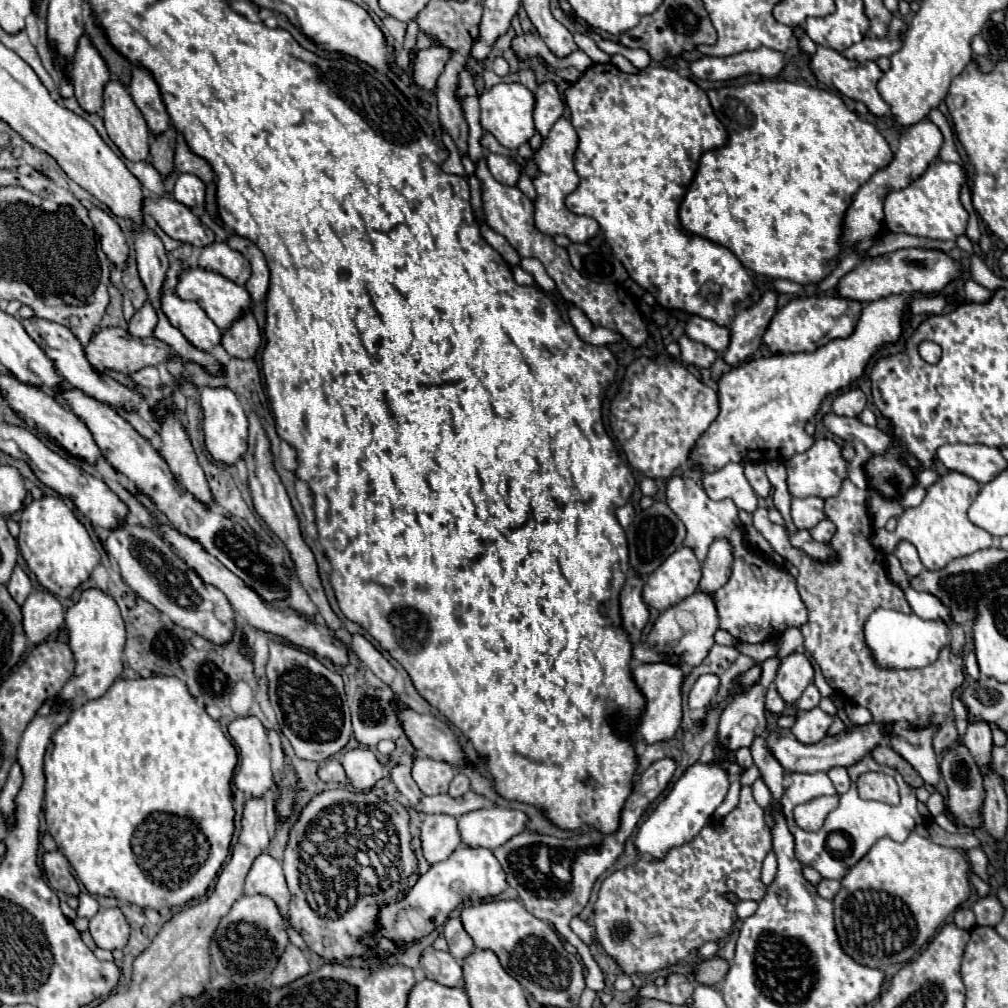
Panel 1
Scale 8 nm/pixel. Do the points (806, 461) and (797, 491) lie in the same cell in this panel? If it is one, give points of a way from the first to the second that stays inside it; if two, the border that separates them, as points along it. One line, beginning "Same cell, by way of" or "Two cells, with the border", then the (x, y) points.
Same cell, by way of (802, 476)

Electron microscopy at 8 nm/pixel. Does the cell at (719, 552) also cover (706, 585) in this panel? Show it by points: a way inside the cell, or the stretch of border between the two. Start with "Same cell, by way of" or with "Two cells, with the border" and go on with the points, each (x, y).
Same cell, by way of (716, 569)

